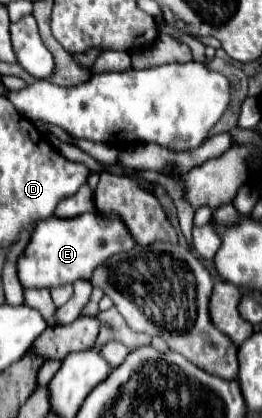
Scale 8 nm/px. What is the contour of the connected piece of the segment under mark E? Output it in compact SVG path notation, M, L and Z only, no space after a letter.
M83 213L73 219L49 217L37 223L37 229L19 257L19 281L23 287L59 287L75 283L77 279L89 281L93 271L117 253L131 251L135 247L133 237L125 223L117 215Z

